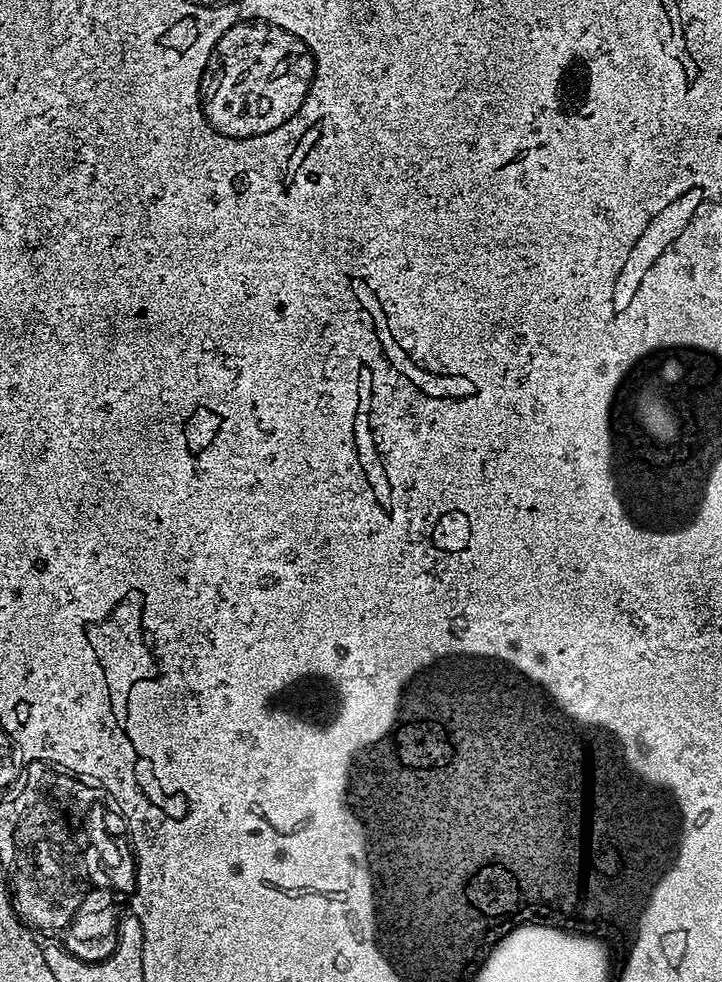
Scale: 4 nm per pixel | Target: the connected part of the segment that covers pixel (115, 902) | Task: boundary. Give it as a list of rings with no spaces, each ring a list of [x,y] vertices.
[[[38,764],[26,773],[26,779],[23,788],[27,791],[30,810],[27,810],[28,816],[24,816],[24,828],[28,828],[28,840],[32,840],[32,844],[28,844],[28,852],[24,852],[24,872],[28,872],[28,884],[36,884],[36,888],[16,888],[10,894],[12,909],[29,929],[45,932],[53,941],[70,945],[71,952],[79,960],[108,960],[120,943],[120,922],[129,911],[134,891],[129,873],[134,868],[132,839],[135,829],[130,827],[130,818],[122,816],[125,812],[120,795],[110,783],[96,780],[96,776],[72,772],[72,780],[66,780],[48,774],[46,768]]]

